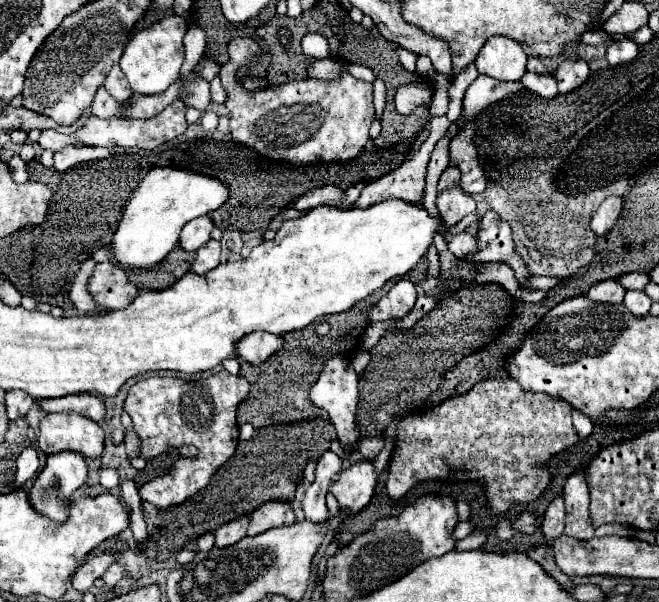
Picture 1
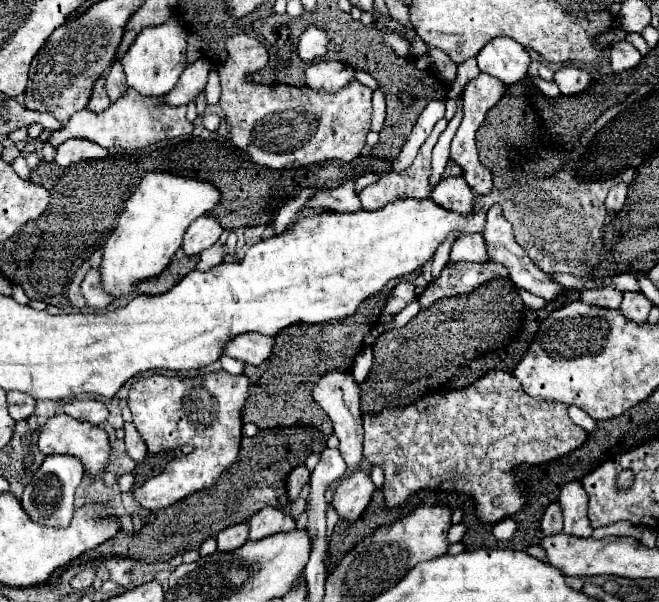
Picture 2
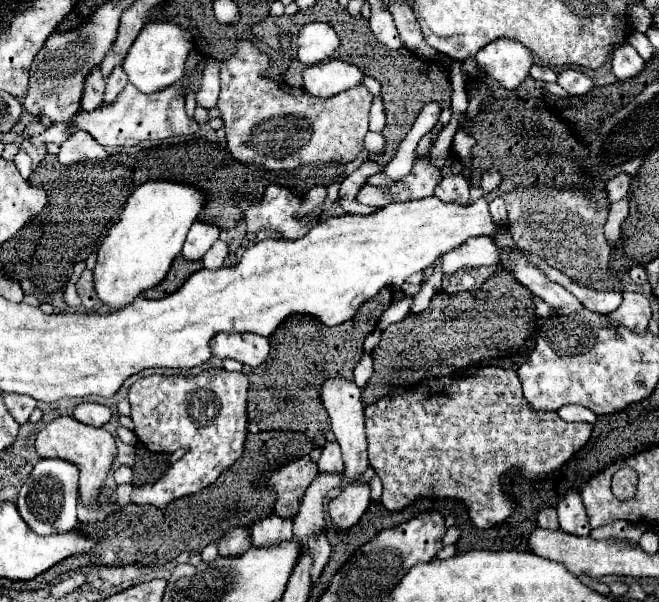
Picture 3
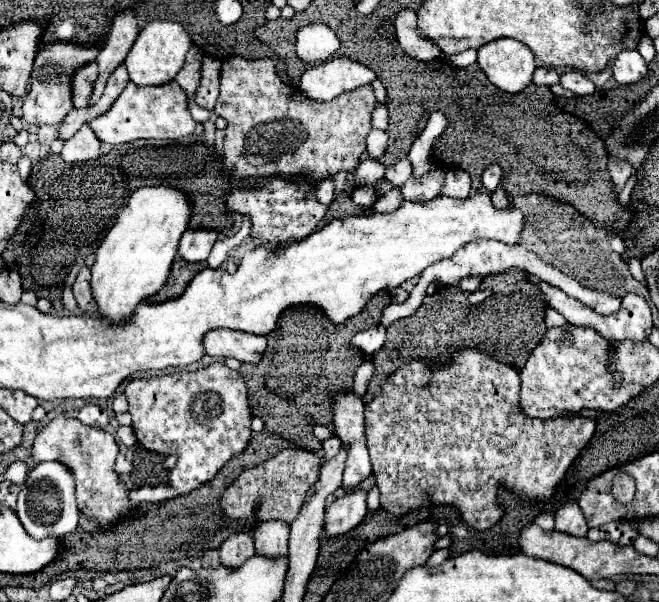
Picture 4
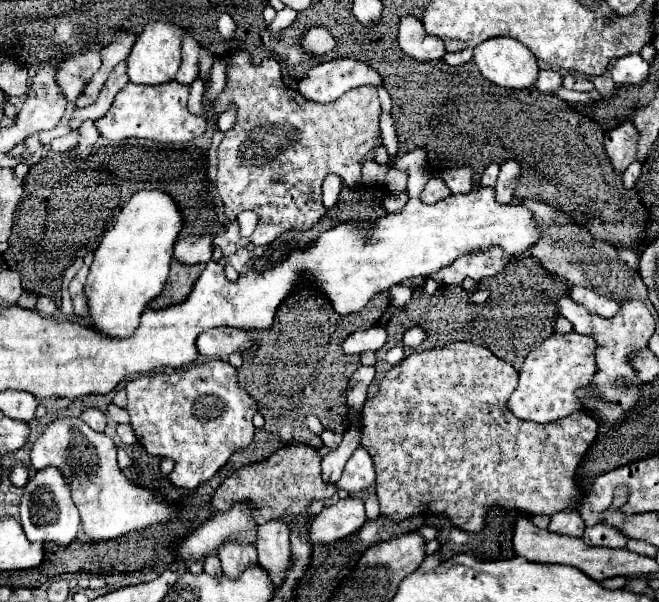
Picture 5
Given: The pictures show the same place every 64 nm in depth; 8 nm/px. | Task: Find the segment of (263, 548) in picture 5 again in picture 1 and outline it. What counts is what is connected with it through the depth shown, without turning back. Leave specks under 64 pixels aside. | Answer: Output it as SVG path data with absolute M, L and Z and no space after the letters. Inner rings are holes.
M268 502L260 508L256 508L256 512L252 512L248 536L256 536L258 532L266 532L268 528L278 528L278 526L286 526L286 524L296 524L290 504Z

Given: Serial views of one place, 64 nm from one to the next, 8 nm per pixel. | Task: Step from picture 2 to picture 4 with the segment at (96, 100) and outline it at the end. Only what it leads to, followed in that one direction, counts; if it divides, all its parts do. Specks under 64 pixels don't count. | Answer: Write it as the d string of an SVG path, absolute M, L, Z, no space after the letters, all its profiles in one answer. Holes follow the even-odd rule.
M96 60L82 64L72 74L72 102L74 102L76 108L86 108L88 106L88 98L90 98L96 76L98 76Z

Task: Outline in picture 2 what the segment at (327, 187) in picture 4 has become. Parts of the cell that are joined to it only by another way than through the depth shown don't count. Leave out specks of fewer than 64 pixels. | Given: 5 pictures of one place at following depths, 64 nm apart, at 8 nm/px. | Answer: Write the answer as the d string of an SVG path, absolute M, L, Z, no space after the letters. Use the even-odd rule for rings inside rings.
M304 188L298 196L288 200L278 210L273 229L276 235L282 233L289 224L296 222L302 212L306 210L306 204L320 192L320 188Z

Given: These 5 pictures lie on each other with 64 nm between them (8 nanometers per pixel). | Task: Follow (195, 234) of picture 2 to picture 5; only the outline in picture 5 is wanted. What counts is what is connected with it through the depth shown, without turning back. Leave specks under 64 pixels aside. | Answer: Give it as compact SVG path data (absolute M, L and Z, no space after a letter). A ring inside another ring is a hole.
M190 236L176 242L174 258L182 264L200 264L212 258L212 236Z

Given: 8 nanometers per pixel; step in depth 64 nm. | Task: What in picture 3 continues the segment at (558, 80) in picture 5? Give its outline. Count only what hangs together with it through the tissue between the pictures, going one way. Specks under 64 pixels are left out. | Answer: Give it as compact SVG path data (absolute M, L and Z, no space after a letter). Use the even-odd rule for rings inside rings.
M538 64L532 66L530 76L532 76L534 80L538 80L538 82L556 82L556 78L558 78L552 68L548 68L548 66L538 66Z

